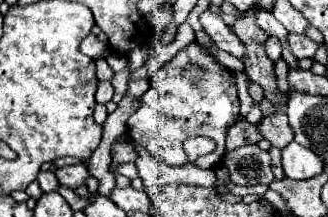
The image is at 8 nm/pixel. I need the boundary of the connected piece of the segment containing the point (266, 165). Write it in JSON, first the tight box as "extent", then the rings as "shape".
{"extent":[223,144,271,184],"shape":[[[253,144],[235,148],[225,154],[223,164],[229,172],[229,180],[233,184],[251,184],[251,182],[271,182],[271,158],[269,152],[259,150]]]}

